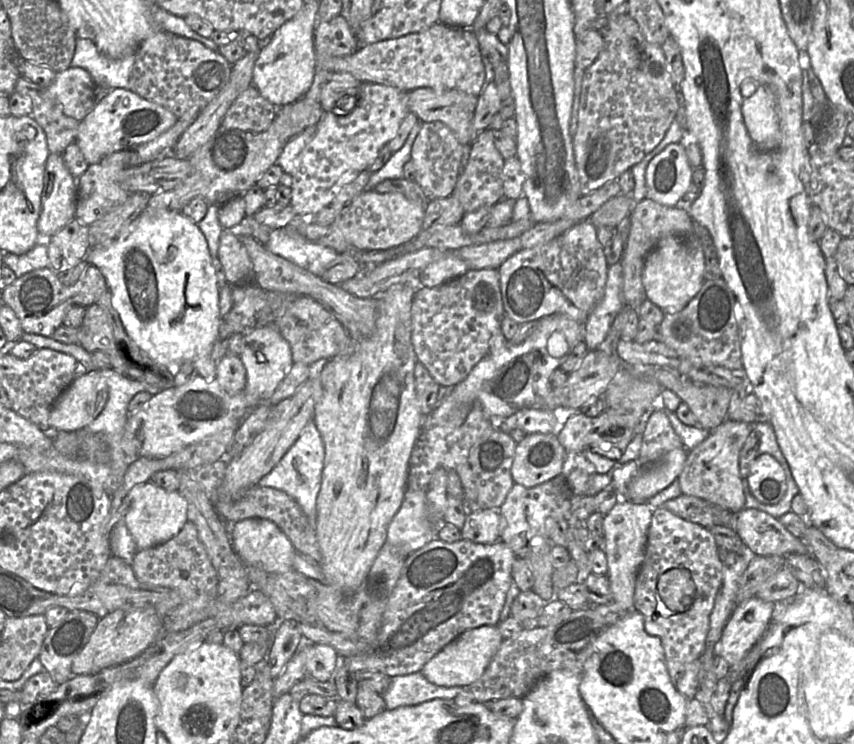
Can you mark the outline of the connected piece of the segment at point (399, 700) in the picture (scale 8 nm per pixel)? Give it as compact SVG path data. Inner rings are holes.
M421 671L391 677L388 689L381 695L386 709L417 705L432 699L454 700L469 687L443 687L429 682Z

